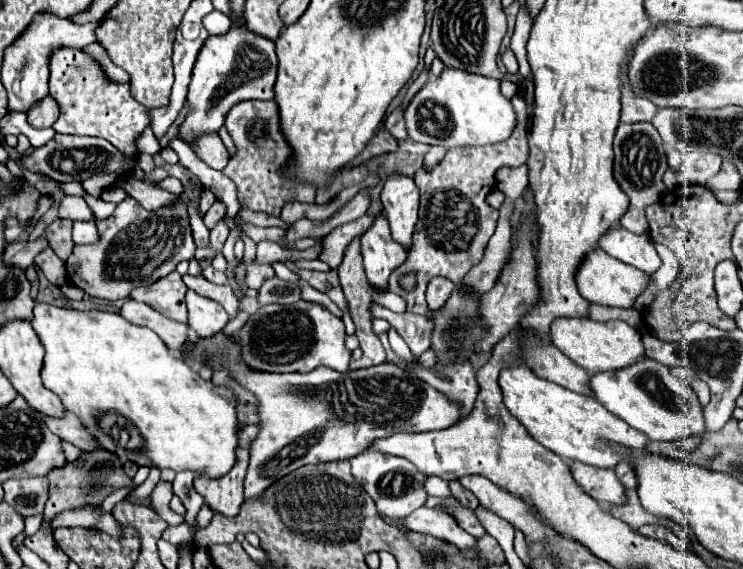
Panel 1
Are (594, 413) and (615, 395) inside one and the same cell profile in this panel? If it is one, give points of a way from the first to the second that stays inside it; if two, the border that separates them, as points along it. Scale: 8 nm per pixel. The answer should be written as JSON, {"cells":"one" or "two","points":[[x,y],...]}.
{"cells":"two","points":[[592,396],[613,415],[623,419],[629,427],[644,433],[644,436],[647,436],[649,441]]}

